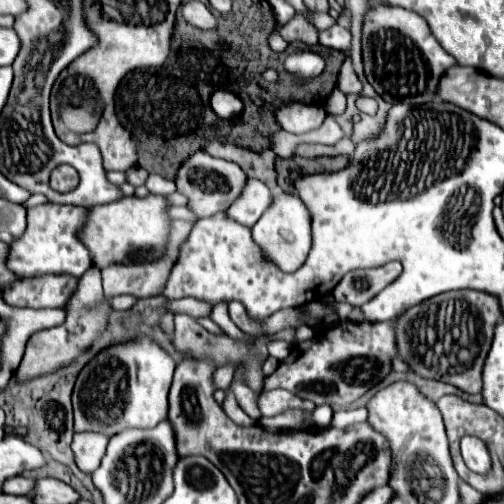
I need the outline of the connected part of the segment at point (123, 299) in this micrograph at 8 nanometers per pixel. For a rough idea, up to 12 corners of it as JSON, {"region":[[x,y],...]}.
{"region":[[134,296],[108,298],[114,310],[128,310],[138,302]]}

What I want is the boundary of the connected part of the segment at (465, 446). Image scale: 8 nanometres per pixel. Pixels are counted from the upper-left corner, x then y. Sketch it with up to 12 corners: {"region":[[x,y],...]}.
{"region":[[462,438],[462,458],[478,474],[492,466],[480,438]]}

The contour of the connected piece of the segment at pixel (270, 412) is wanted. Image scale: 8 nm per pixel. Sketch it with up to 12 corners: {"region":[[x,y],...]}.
{"region":[[268,390],[258,396],[262,416],[276,416],[286,408],[314,410],[288,390]]}

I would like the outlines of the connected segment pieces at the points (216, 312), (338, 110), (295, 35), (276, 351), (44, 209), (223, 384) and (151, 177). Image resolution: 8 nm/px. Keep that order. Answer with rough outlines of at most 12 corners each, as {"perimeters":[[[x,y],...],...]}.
{"perimeters":[[[224,302],[212,308],[210,320],[236,340],[254,340],[232,324]],[[338,88],[326,98],[328,114],[342,114],[346,110],[346,96]],[[298,14],[280,28],[286,42],[318,44],[316,28]],[[270,340],[268,354],[284,360],[292,344],[284,340]],[[42,204],[10,244],[18,278],[72,274],[92,258],[78,240],[88,210]],[[232,366],[214,372],[216,388],[226,390],[232,384]],[[148,174],[144,186],[150,194],[176,192],[174,182]]]}

